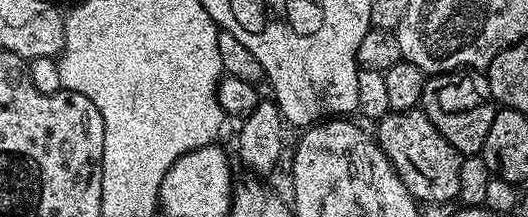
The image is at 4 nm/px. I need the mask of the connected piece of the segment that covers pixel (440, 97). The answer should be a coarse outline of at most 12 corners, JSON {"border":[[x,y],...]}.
{"border":[[476,69],[430,76],[419,108],[462,155],[498,111]]}

